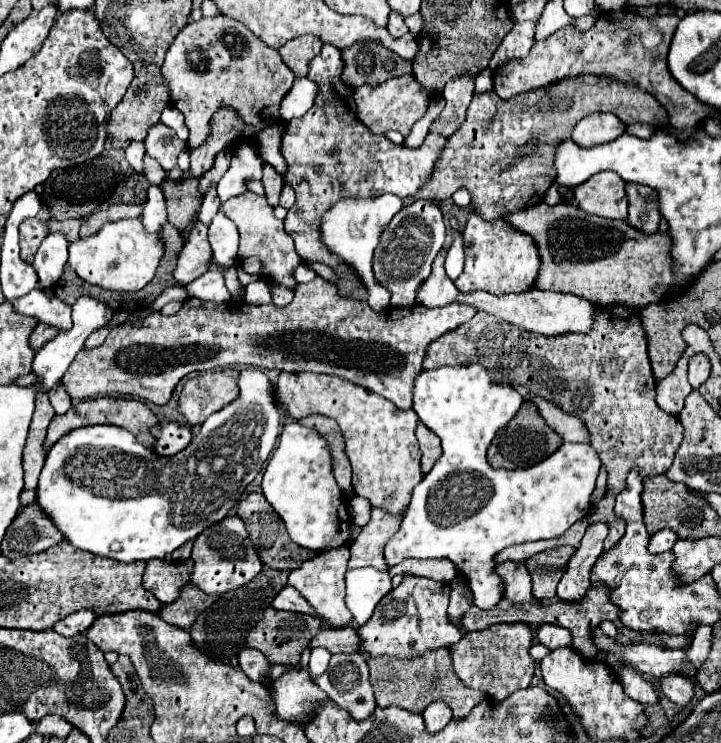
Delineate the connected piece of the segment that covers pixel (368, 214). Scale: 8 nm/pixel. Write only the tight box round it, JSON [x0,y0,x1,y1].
[321,196,405,310]

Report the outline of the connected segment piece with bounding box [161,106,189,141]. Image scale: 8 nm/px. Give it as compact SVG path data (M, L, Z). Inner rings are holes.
M165 106L161 113L161 122L172 128L181 140L187 141L189 130L185 125L184 116L174 106Z

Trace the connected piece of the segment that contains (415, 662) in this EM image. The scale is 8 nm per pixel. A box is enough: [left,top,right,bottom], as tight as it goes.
[367,648,487,720]

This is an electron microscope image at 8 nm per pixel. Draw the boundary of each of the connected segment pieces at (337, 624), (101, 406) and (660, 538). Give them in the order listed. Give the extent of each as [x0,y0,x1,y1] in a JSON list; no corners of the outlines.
[[289,546,353,630],[43,396,159,450],[647,528,679,554]]

